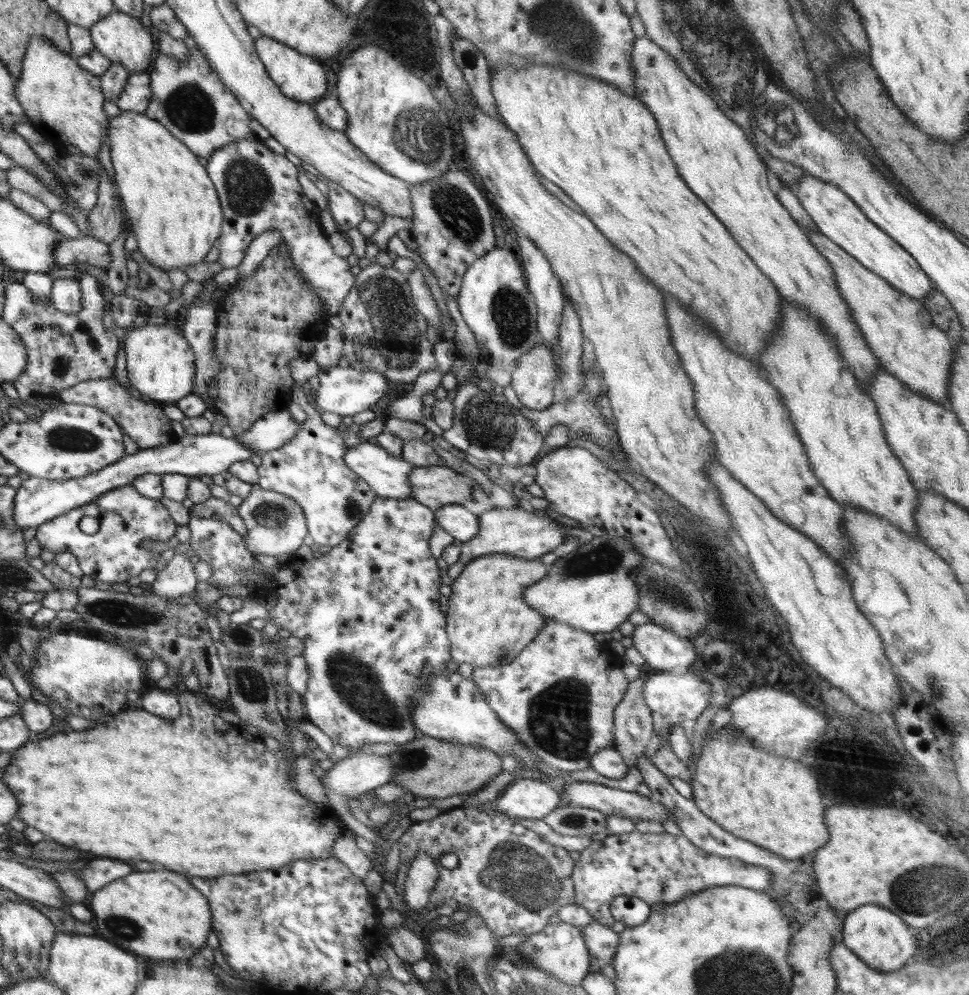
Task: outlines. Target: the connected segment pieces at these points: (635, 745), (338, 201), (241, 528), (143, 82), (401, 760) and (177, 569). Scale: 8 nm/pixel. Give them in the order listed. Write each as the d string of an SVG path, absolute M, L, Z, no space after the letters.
M642 678L628 684L626 695L614 709L614 747L626 765L636 765L636 759L645 754L645 748L652 738L653 716L642 697Z
M329 181L328 206L330 215L334 218L337 232L346 234L350 228L356 228L364 220L363 203L356 200L350 192L341 185Z
M210 497L204 502L193 504L189 508L189 514L198 518L215 518L227 522L236 532L239 532L243 537L246 536L247 528L242 517L239 515L239 510L225 502L224 499Z
M132 72L116 104L120 110L144 113L152 96L149 73Z
M421 735L400 745L388 759L396 769L391 783L403 786L415 796L422 798L446 798L454 794L466 797L482 789L486 782L490 782L503 771L501 757L492 750L473 744L452 744Z
M190 554L174 555L164 571L152 583L152 592L166 598L178 598L195 592L197 578Z

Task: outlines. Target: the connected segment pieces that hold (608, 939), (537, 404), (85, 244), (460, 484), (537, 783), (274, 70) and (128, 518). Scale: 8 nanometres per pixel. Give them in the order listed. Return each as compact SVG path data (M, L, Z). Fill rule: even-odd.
M596 921L580 929L584 944L591 956L610 963L610 960L616 954L619 934L612 931L612 927L604 926Z
M538 342L519 358L511 376L511 385L524 407L544 410L554 402L552 390L559 377L557 355Z
M90 236L76 239L62 239L53 252L53 257L60 267L75 262L87 262L91 266L108 271L110 268L110 244L100 242Z
M446 466L414 467L409 474L411 498L435 511L447 504L472 502L473 481Z
M534 777L517 778L501 791L495 803L500 813L514 821L515 818L541 819L562 806L563 799L557 785Z
M268 36L256 39L255 49L270 78L278 85L280 92L283 92L288 98L309 104L322 98L326 92L326 72L322 67L322 61L303 55Z
M131 484L125 487L115 488L113 491L105 492L98 499L73 508L64 515L49 520L48 523L37 526L32 534L38 540L41 548L46 548L54 554L59 552L71 552L79 561L79 566L84 575L90 576L100 582L127 582L132 576L139 576L142 570L148 570L156 566L162 552L150 552L143 547L145 540L155 540L168 543L169 538L176 532L177 524L172 520L168 509L160 500L142 496ZM84 516L93 516L99 522L99 530L95 534L86 534L78 528L78 523Z

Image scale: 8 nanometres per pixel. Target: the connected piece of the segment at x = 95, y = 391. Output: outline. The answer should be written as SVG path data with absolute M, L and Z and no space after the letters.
M114 377L78 383L60 392L57 398L62 403L90 405L108 413L121 426L124 435L128 435L137 444L137 450L161 447L178 441L171 424L172 421L164 414L162 405L143 401L134 392L130 393L122 387Z

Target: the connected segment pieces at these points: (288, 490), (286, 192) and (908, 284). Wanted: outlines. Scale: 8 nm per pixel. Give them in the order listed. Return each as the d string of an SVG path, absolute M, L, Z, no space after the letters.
M300 383L293 384L291 394L291 402L297 402L302 411L305 412L307 418L304 423L300 424L297 435L283 444L276 450L263 452L258 471L258 484L262 489L267 491L276 491L280 495L289 496L294 499L304 511L307 522L307 534L312 536L312 540L319 546L336 546L344 540L349 532L364 518L377 494L371 489L369 484L354 474L350 468L346 466L343 459L348 445L344 443L338 429L326 425L321 420L321 415L314 409L314 403L306 396Z
M258 139L256 141L238 140L216 150L209 156L206 171L210 181L216 187L223 213L218 240L220 255L217 259L222 268L237 268L254 238L267 230L279 230L284 238L281 243L289 246L294 267L298 269L298 273L302 273L302 279L310 285L314 294L321 300L321 310L325 312L325 316L331 318L336 315L346 295L353 288L356 278L351 274L350 264L346 258L336 255L332 250L332 246L328 243L328 234L318 228L320 213L315 204L302 192L302 187L298 182L298 168L286 158L286 155L274 153L264 144L264 141Z
M806 173L796 184L794 193L824 236L833 240L862 266L882 277L900 292L924 302L934 285L930 277L919 268L914 257L890 235L878 228L878 225L874 224L841 188Z

